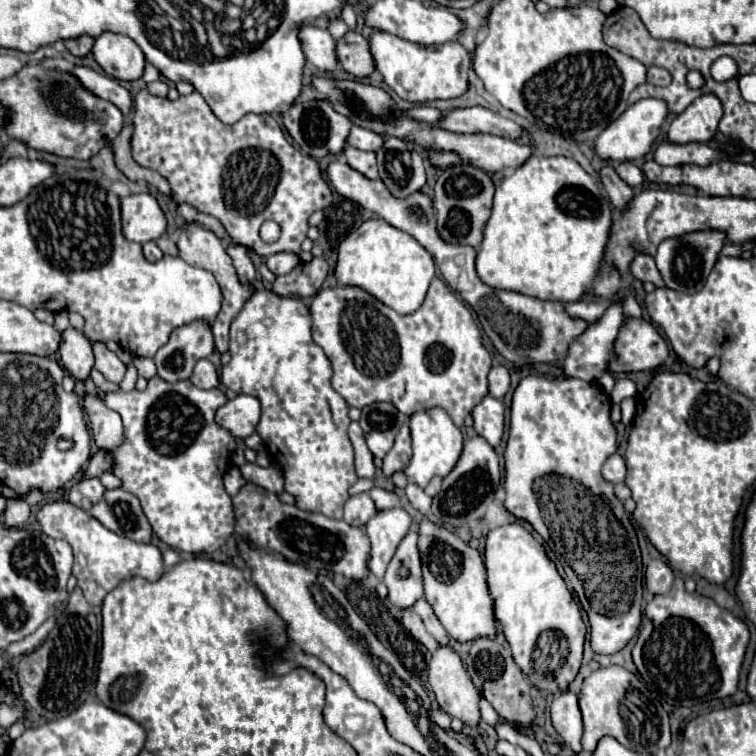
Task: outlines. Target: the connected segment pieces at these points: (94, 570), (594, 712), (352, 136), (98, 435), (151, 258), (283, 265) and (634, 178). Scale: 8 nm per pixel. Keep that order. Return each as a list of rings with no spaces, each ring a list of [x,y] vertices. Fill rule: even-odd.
[[[64,500],[44,504],[38,510],[36,520],[46,536],[66,540],[72,546],[74,552],[72,574],[78,578],[78,586],[82,588],[84,598],[94,606],[100,606],[104,596],[110,590],[114,590],[124,578],[142,576],[154,582],[164,574],[162,552],[154,544],[138,544],[134,540],[128,540],[126,536],[118,536],[112,530],[104,528],[90,512],[80,510]]]
[[[622,666],[598,668],[588,678],[584,678],[582,688],[578,692],[578,704],[580,704],[582,718],[584,718],[584,736],[582,736],[584,750],[594,752],[594,748],[602,736],[612,736],[622,746],[626,746],[630,750],[638,750],[638,746],[626,736],[626,726],[620,718],[620,700],[624,698],[628,686],[630,686],[630,672]]]
[[[352,126],[346,142],[348,142],[348,146],[360,148],[364,152],[376,152],[384,144],[384,140],[382,140],[380,134],[372,132],[372,130],[366,130],[366,128],[360,128],[360,126]]]
[[[86,394],[84,396],[84,410],[90,418],[92,434],[102,450],[112,450],[116,444],[124,442],[124,426],[120,420],[120,414],[110,410],[100,398]]]
[[[146,242],[142,244],[142,254],[148,262],[158,262],[162,258],[162,250],[156,246],[156,242]]]
[[[280,252],[280,254],[272,254],[266,260],[266,266],[270,272],[274,272],[276,276],[280,274],[288,274],[296,264],[300,262],[300,258],[296,254],[288,254],[288,252]]]
[[[620,162],[616,166],[616,172],[632,188],[636,188],[636,186],[640,186],[644,182],[644,174],[642,174],[642,170],[634,162]]]

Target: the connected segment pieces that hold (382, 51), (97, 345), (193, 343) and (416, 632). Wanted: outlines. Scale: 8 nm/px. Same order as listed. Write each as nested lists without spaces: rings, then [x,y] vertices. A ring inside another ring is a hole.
[[[372,32],[370,52],[384,82],[406,102],[422,104],[428,100],[448,100],[458,98],[468,90],[470,56],[468,50],[456,40],[438,46],[422,46],[388,32]]]
[[[94,342],[94,356],[96,356],[96,364],[94,368],[98,372],[102,372],[102,376],[110,382],[120,382],[126,374],[126,364],[114,354],[110,352],[102,342]]]
[[[194,320],[192,324],[180,326],[154,356],[158,376],[166,382],[188,380],[194,364],[200,358],[208,358],[212,352],[214,340],[210,324],[204,324],[204,320]]]
[[[406,610],[406,612],[404,612],[404,616],[402,616],[402,624],[404,624],[404,628],[412,634],[412,638],[418,640],[420,644],[424,644],[430,652],[434,652],[434,650],[438,648],[438,642],[426,632],[426,628],[424,628],[420,616],[418,616],[414,610]]]

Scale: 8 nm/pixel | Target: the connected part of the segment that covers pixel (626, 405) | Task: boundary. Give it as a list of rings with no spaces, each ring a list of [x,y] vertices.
[[[626,398],[621,404],[621,422],[625,426],[630,426],[636,414],[636,402],[634,398]]]

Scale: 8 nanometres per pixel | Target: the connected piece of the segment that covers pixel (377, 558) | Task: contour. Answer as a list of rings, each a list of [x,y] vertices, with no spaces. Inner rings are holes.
[[[400,506],[390,510],[380,510],[366,524],[366,532],[372,542],[372,554],[370,554],[368,566],[376,578],[384,576],[386,566],[392,560],[400,540],[408,534],[410,524],[412,524],[410,514]]]

